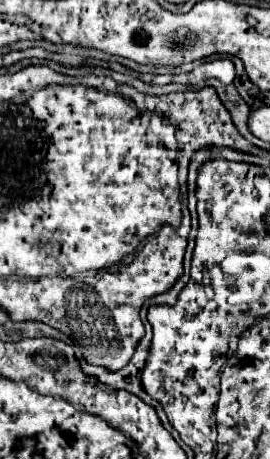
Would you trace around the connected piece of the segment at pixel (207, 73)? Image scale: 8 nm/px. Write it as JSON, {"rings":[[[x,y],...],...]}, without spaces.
{"rings":[[[227,58],[213,60],[213,62],[207,62],[207,64],[201,64],[199,68],[195,68],[191,78],[193,78],[193,82],[207,80],[207,78],[217,78],[223,84],[233,84],[233,80],[235,80],[235,66]]]}

